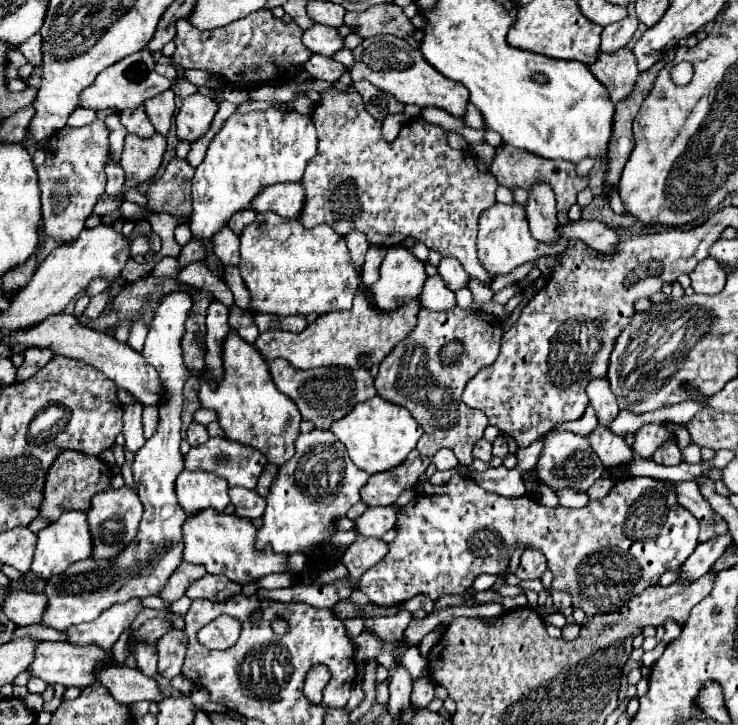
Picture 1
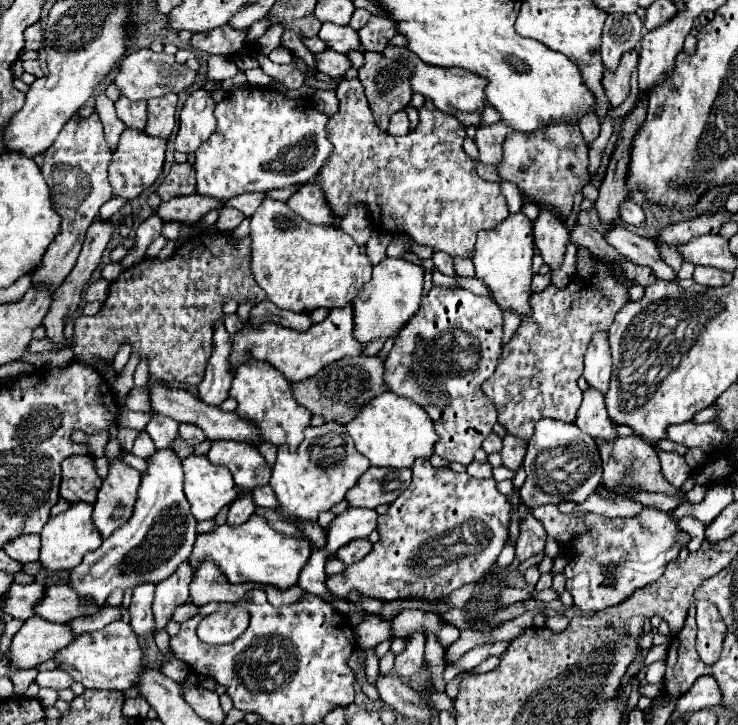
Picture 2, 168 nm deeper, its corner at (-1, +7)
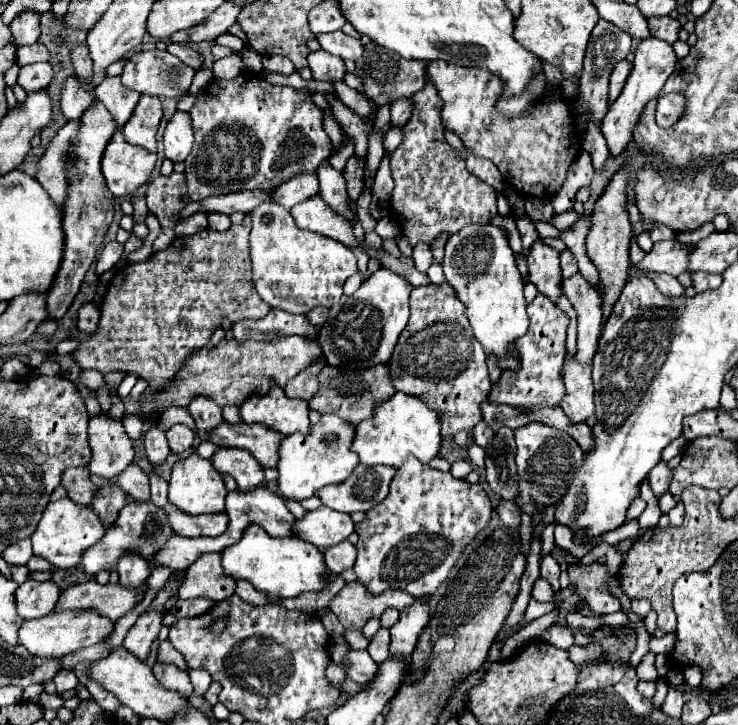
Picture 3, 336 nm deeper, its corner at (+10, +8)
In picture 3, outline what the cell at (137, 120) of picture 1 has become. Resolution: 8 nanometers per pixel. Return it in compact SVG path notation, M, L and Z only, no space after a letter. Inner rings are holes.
M112 77L112 79L104 79L98 87L96 87L96 97L98 101L104 103L104 107L110 111L112 119L116 121L118 129L124 127L124 123L128 123L128 119L134 113L134 107L140 99L140 95L136 95L136 91L128 91L122 83L120 77Z

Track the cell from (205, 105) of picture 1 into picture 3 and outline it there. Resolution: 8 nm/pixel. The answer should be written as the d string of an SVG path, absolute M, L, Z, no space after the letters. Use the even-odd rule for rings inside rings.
M176 111L174 117L168 121L164 131L164 151L166 157L176 161L184 161L194 143L194 131L192 131L192 119L188 111Z

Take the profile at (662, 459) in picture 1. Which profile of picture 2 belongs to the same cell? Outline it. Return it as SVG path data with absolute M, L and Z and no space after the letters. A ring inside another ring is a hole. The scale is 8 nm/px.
M659 452L659 460L661 460L661 472L667 478L667 482L675 488L683 488L689 476L689 466L685 458L675 452Z

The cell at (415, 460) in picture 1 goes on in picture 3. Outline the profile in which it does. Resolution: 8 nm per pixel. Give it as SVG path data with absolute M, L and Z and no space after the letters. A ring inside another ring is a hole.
M358 465L356 471L344 483L328 485L320 489L316 495L322 499L326 507L342 513L370 511L388 495L388 487L394 475L396 467Z

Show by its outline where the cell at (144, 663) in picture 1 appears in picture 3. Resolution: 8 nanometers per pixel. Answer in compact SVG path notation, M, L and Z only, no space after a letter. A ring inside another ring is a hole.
M124 555L124 559L120 559L120 567L116 567L116 571L120 575L120 585L132 587L132 589L144 587L146 579L150 577L148 563L144 563L142 559L136 559L136 555Z

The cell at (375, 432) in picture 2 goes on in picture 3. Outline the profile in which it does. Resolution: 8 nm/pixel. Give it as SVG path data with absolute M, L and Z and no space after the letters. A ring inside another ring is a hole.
M394 393L390 399L376 403L372 417L356 425L356 437L350 447L358 453L360 463L364 465L392 465L400 467L408 455L418 457L422 463L428 463L438 455L440 449L440 421L438 415L428 409L420 399L404 393Z

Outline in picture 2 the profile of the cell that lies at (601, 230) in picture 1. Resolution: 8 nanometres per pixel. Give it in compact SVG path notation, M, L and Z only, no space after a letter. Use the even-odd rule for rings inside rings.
M615 226L605 234L605 240L619 254L623 254L627 260L631 260L633 264L651 268L657 278L677 280L677 272L661 260L659 252L655 248L655 242L651 238L643 238L643 236L637 236L637 234L633 234L631 230L627 230L623 226Z

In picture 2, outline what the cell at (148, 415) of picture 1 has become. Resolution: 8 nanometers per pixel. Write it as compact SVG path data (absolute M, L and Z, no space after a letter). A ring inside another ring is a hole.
M155 414L145 430L147 430L147 434L151 436L151 440L155 442L157 448L171 448L173 440L177 438L179 422L171 420L171 418L163 416L163 414Z

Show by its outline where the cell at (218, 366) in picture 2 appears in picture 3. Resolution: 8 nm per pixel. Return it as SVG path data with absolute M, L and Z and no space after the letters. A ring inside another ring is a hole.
M198 395L198 397L192 397L190 399L190 405L188 405L188 411L190 415L194 417L196 425L198 425L198 431L202 439L206 439L206 431L210 427L216 427L220 421L222 421L222 411L220 411L220 405L206 397L206 395Z

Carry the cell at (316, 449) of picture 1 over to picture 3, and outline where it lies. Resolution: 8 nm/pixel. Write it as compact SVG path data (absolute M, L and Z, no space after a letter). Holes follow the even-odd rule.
M322 415L320 423L312 425L310 433L304 437L302 433L294 433L282 439L278 449L278 495L286 501L304 501L316 495L318 489L340 483L348 479L358 465L356 453L350 451L350 443L354 439L354 425L344 423L344 419L336 419L334 415Z

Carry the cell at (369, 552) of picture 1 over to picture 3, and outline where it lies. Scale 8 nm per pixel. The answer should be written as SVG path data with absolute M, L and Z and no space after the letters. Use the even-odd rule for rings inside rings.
M342 541L334 547L324 549L326 567L332 573L342 573L344 569L350 569L354 565L354 559L356 559L356 547L350 541Z

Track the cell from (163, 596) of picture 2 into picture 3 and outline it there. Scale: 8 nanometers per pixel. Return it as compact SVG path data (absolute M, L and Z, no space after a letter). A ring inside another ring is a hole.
M148 609L146 613L142 613L138 617L138 621L132 625L132 629L128 631L126 639L124 639L124 647L128 651L134 651L134 655L138 659L146 659L150 653L150 645L152 641L158 637L162 621L164 621L164 611L158 609Z

